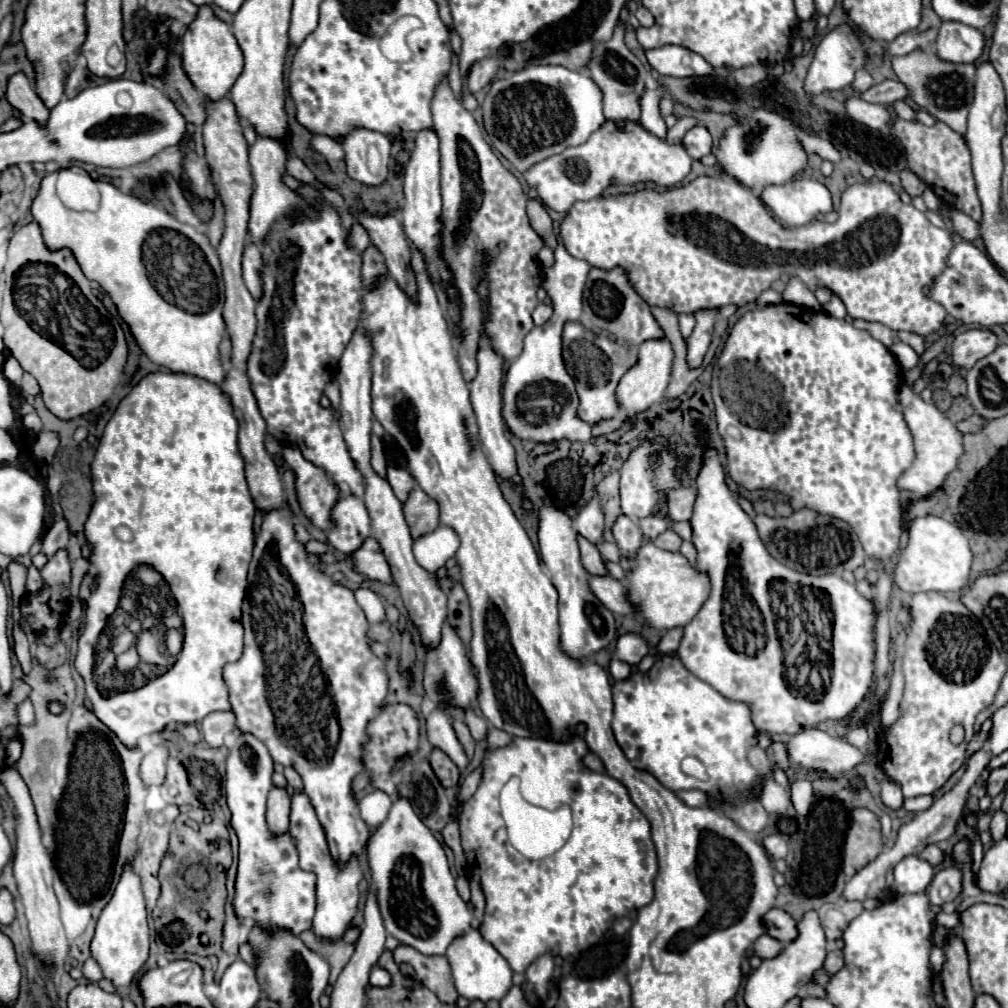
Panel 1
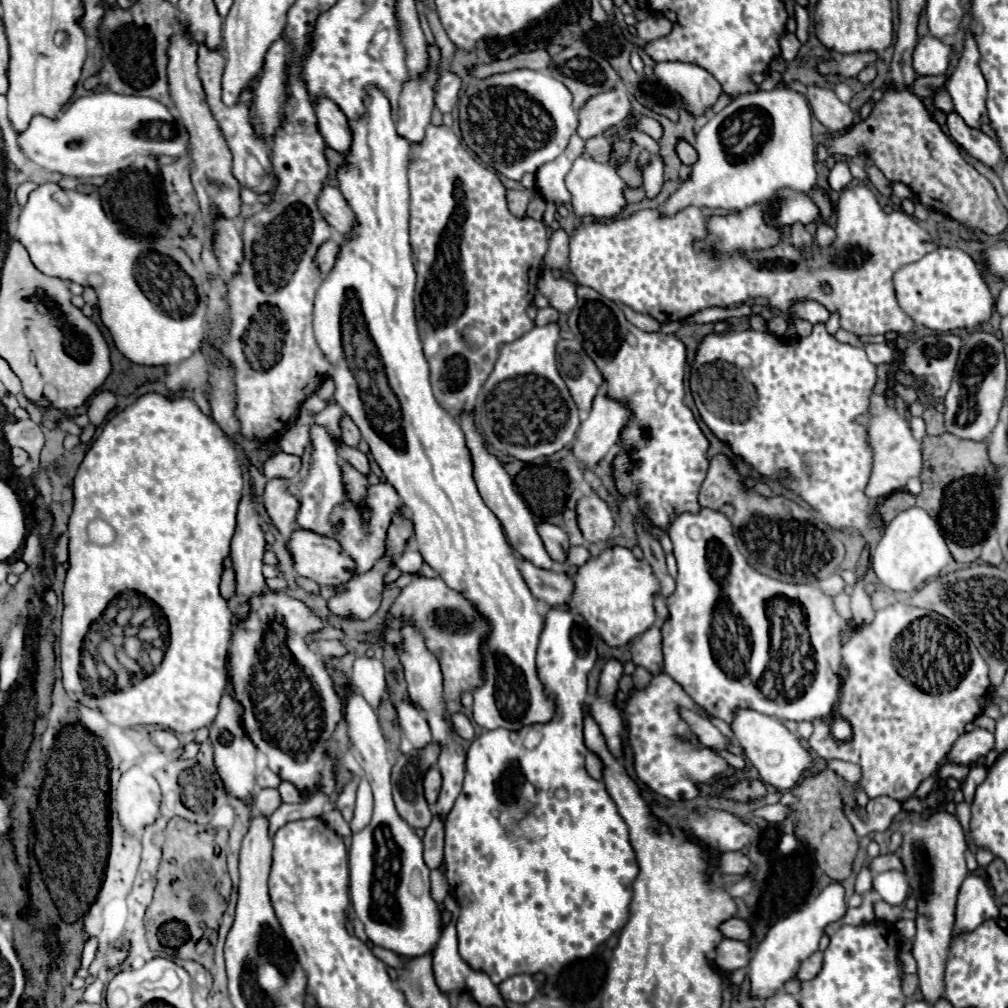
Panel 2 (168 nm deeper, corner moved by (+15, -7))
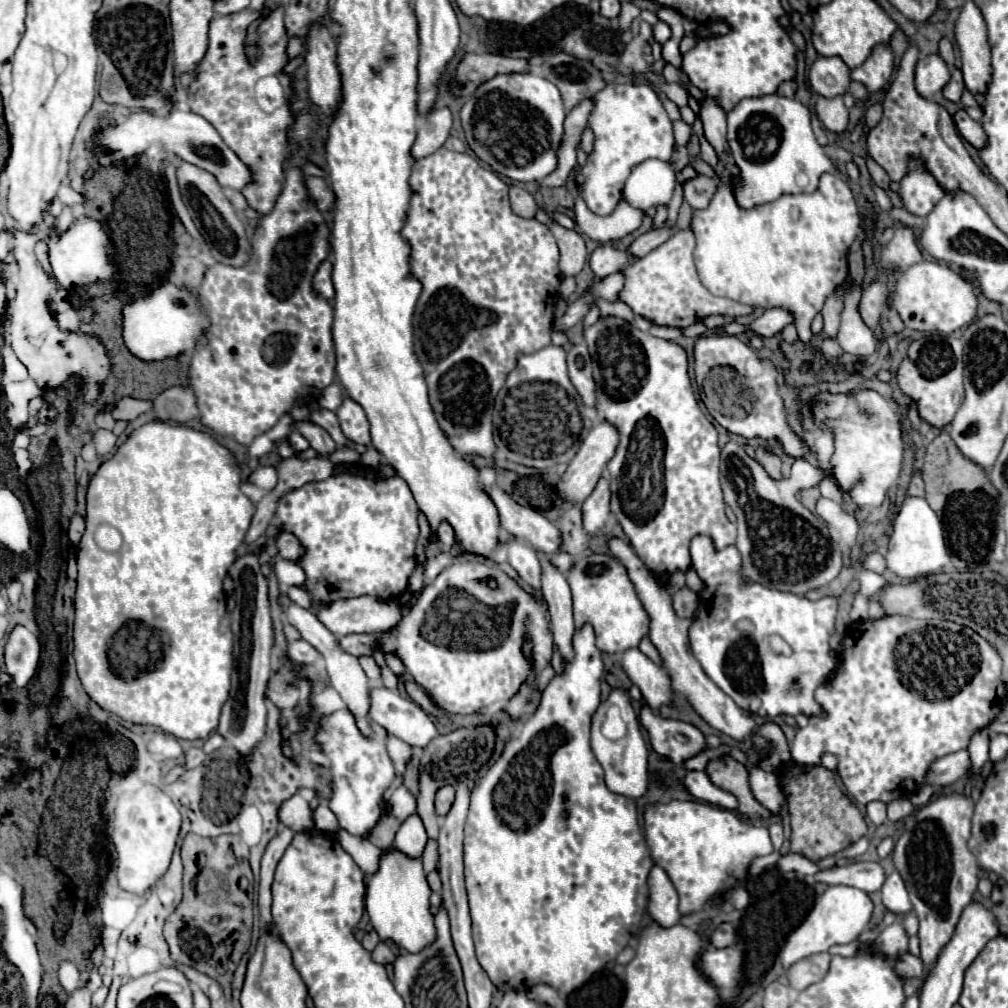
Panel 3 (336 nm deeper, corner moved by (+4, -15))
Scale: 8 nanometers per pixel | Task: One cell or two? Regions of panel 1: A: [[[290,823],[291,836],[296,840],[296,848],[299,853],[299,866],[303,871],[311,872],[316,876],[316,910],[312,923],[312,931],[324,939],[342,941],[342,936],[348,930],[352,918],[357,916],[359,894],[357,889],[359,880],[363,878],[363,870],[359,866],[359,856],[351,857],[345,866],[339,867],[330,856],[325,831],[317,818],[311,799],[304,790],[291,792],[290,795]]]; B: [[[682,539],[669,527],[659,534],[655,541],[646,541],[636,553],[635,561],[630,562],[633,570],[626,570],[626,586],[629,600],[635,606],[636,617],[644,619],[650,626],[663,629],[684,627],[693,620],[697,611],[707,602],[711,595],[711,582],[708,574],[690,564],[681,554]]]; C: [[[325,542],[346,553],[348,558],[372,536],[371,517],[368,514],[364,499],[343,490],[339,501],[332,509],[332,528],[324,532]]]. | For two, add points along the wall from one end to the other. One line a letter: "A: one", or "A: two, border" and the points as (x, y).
A: one
B: two, border (654, 541), (658, 547), (679, 551)
C: one

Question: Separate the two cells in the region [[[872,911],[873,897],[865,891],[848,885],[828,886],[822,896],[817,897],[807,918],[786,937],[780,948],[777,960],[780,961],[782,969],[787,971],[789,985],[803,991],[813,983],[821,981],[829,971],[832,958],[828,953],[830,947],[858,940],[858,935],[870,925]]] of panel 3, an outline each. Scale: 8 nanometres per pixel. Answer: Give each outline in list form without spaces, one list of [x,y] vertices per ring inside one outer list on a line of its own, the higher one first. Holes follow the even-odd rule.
[[[848,885],[828,886],[822,893],[822,896],[817,897],[817,901],[814,903],[813,908],[811,908],[811,912],[808,914],[807,918],[804,919],[803,923],[801,923],[798,928],[795,928],[792,933],[786,937],[784,945],[781,946],[777,960],[780,961],[783,967],[782,969],[784,971],[790,970],[795,963],[806,959],[806,957],[828,952],[831,946],[852,943],[852,941],[858,940],[858,935],[870,925],[872,911],[874,911],[873,897],[865,893],[865,891]]]
[[[822,952],[822,954],[811,955],[802,961],[795,963],[794,966],[787,970],[787,979],[793,989],[803,991],[813,983],[821,981],[827,971],[829,971],[831,954]]]

